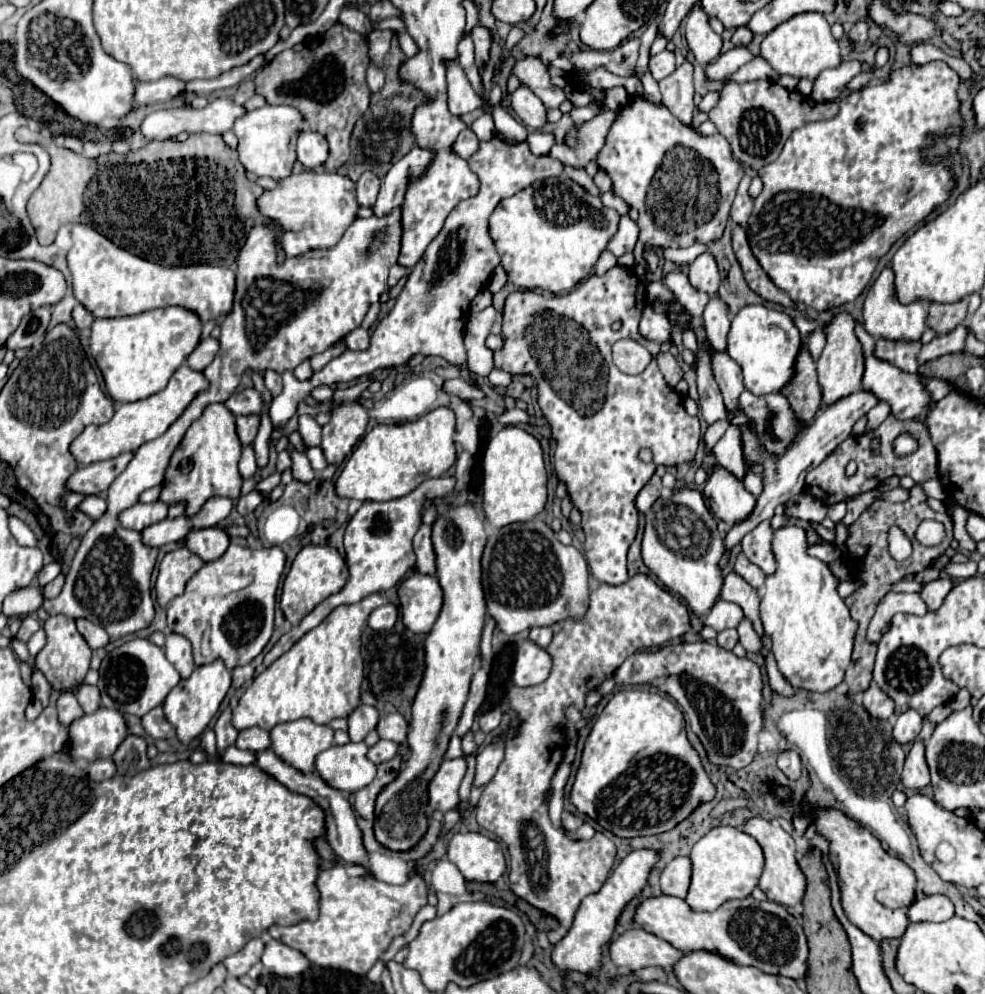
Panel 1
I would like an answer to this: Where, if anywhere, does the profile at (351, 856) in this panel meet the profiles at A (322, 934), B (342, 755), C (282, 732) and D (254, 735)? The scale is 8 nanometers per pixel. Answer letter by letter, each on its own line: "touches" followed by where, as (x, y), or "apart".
A: touches (356, 863)
B: touches (328, 783)
C: touches (289, 763)
D: touches (263, 750)

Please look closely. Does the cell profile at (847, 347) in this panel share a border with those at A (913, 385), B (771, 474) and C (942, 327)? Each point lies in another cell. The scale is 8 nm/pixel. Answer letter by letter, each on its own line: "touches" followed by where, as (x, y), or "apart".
A: touches (862, 353)
B: touches (840, 399)
C: apart

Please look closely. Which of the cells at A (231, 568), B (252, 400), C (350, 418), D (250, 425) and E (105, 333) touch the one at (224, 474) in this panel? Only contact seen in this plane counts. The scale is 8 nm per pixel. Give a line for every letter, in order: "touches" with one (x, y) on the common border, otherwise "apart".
A: apart
B: touches (228, 410)
C: apart
D: touches (236, 432)
E: apart

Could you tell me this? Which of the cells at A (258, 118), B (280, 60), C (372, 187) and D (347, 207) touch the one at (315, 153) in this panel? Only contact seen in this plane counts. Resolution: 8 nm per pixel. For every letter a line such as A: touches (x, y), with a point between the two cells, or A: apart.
A: touches (296, 142)
B: touches (326, 141)
C: apart
D: touches (313, 169)

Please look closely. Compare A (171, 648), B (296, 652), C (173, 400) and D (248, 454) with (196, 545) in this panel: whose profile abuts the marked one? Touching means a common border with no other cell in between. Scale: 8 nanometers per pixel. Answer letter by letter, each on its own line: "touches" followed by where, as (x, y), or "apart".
A: apart
B: apart
C: apart
D: apart

